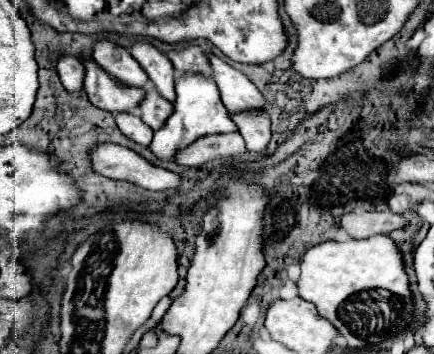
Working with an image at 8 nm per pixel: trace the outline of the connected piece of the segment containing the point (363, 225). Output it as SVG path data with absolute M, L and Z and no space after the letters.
M361 211L361 213L347 213L339 221L339 227L347 231L349 237L365 239L379 233L391 233L393 229L405 227L407 219L403 215L395 213L373 213L373 211Z

